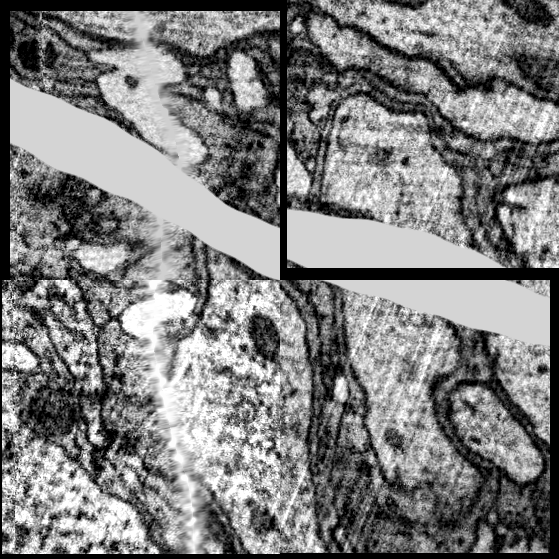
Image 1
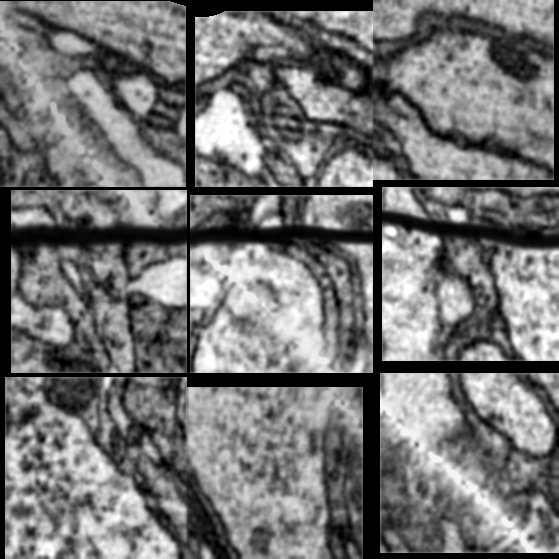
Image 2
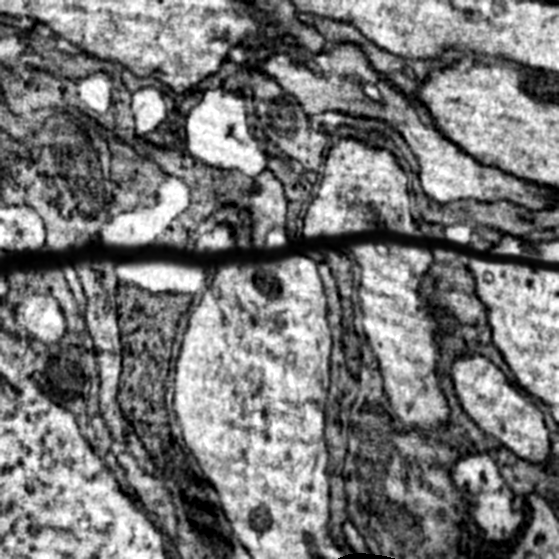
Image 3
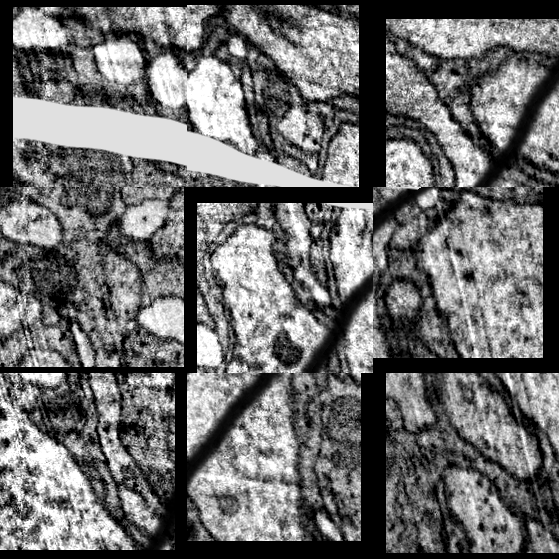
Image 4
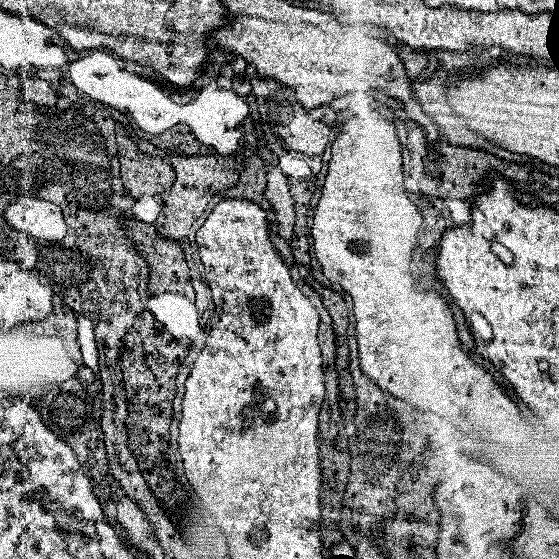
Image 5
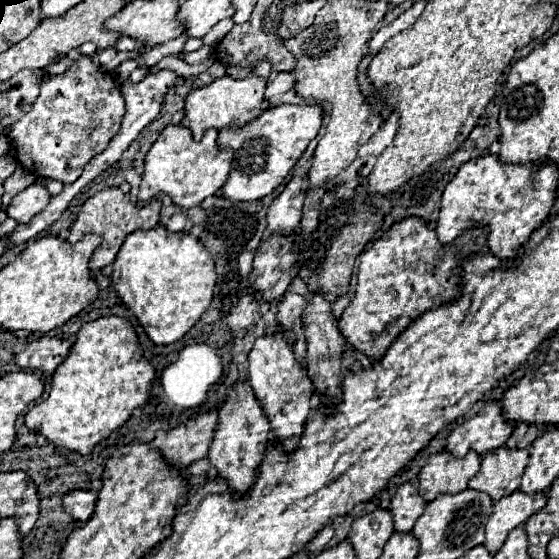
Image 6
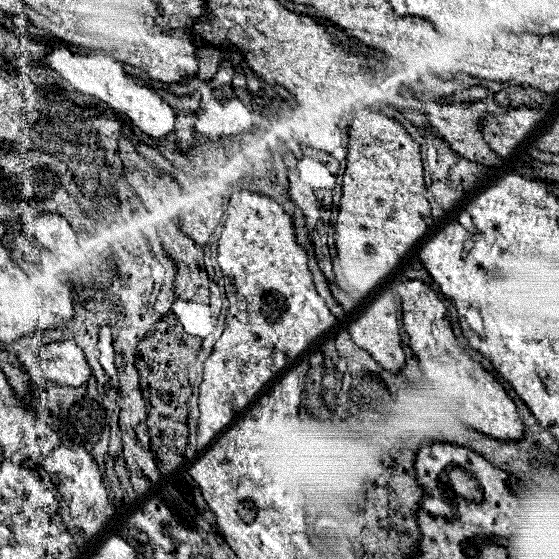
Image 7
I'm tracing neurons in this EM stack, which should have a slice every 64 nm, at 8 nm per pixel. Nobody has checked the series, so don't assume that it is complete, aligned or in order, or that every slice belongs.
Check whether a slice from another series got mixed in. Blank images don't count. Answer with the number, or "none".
6

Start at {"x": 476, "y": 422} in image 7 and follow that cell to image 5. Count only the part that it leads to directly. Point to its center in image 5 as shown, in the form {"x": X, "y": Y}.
{"x": 478, "y": 405}

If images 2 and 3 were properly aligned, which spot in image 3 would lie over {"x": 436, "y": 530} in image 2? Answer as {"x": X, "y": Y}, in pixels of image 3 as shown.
{"x": 422, "y": 526}

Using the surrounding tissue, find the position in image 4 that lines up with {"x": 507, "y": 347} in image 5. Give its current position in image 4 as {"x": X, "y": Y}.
{"x": 479, "y": 347}

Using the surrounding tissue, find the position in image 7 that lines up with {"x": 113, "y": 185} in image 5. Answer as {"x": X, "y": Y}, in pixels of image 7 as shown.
{"x": 117, "y": 192}

